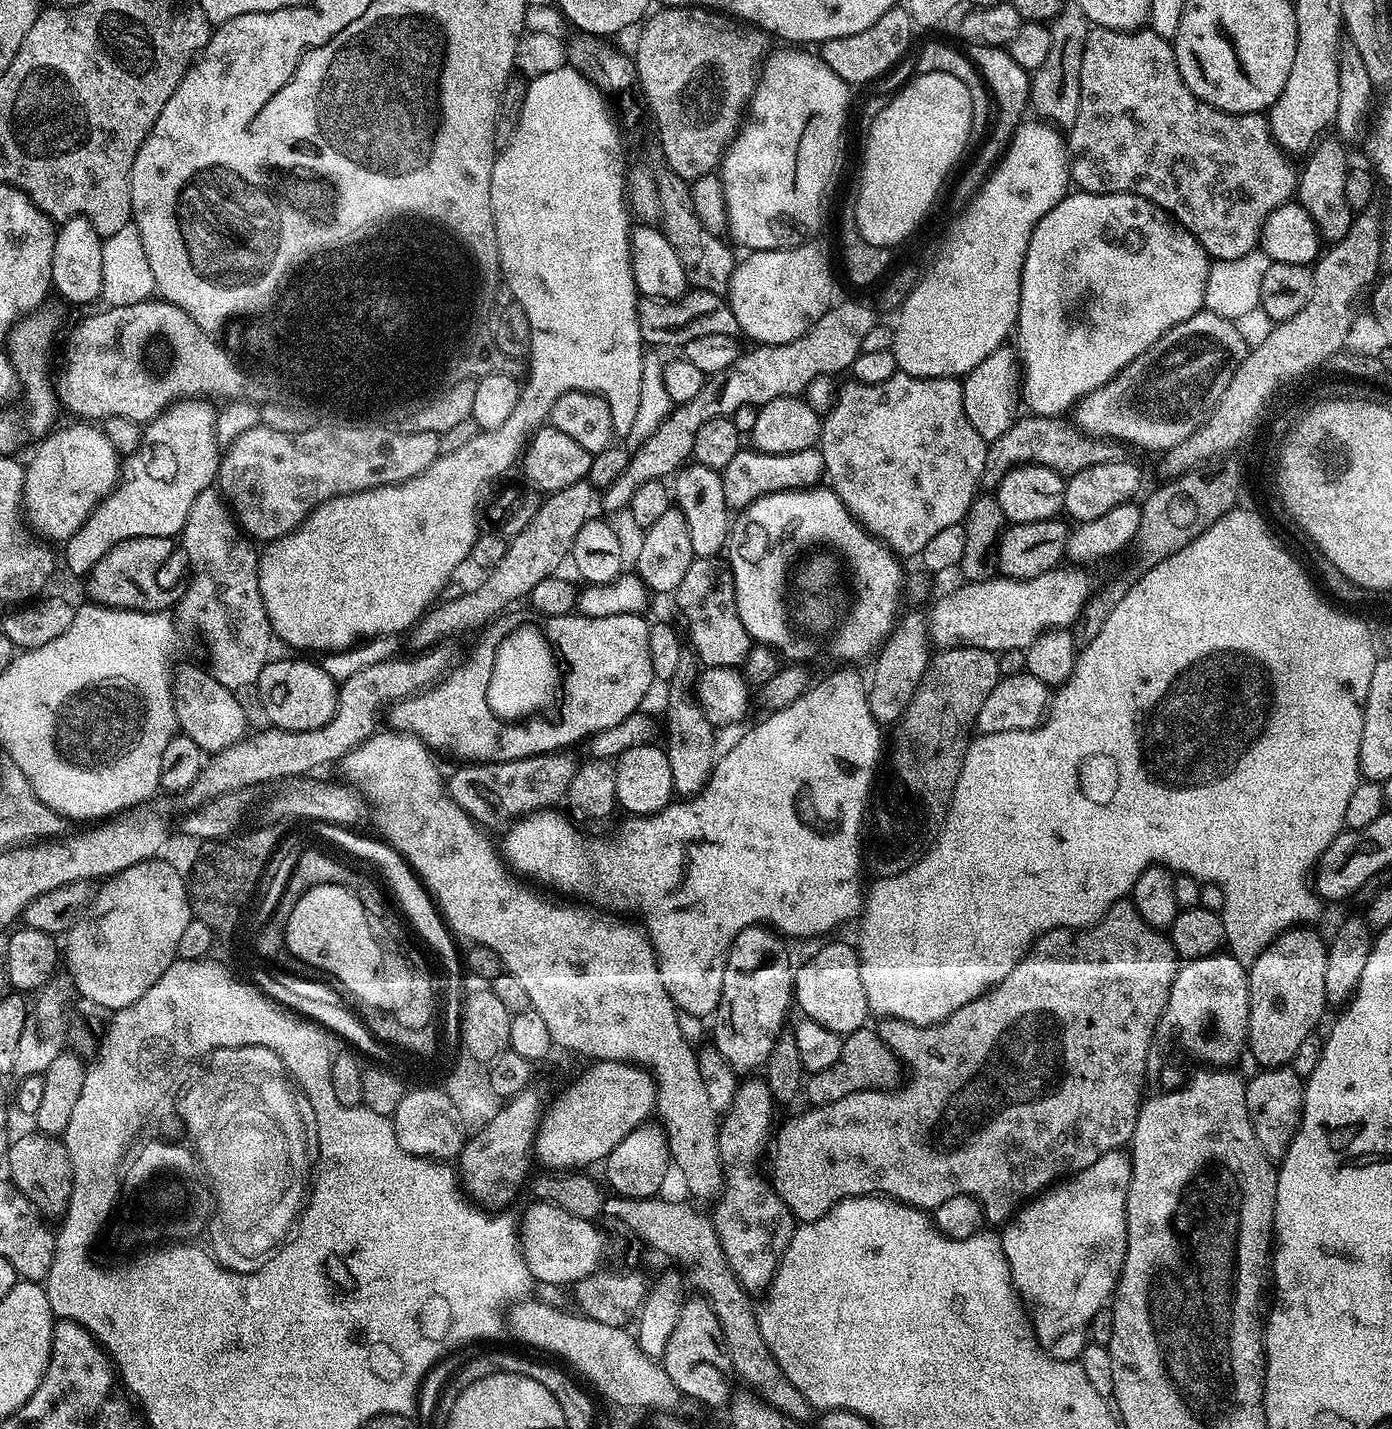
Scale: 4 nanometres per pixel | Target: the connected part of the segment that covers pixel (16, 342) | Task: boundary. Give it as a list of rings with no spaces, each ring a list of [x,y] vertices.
[[[37,311],[27,314],[13,325],[6,341],[8,357],[16,371],[19,387],[24,392],[24,420],[28,423],[28,432],[35,438],[43,438],[53,431],[58,412],[58,397],[54,380],[48,377],[48,363],[52,360],[52,343],[56,340],[56,316],[52,312]]]

